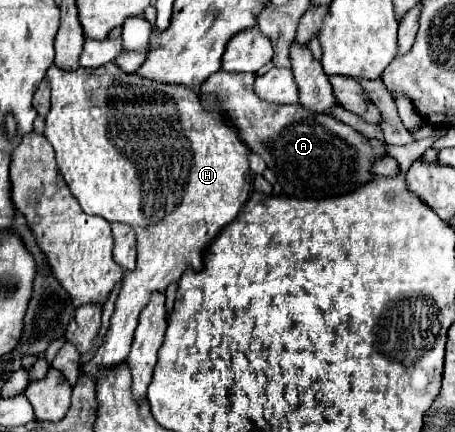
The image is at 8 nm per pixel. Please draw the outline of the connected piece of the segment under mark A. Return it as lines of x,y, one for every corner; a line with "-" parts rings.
219,70
201,86
201,96
207,106
213,106
217,100
225,108
241,140
267,162
285,194
293,198
335,198
373,180
371,166
387,156
383,140
367,138
341,120
309,112
299,104
265,102
253,92
253,80
255,74
251,72

